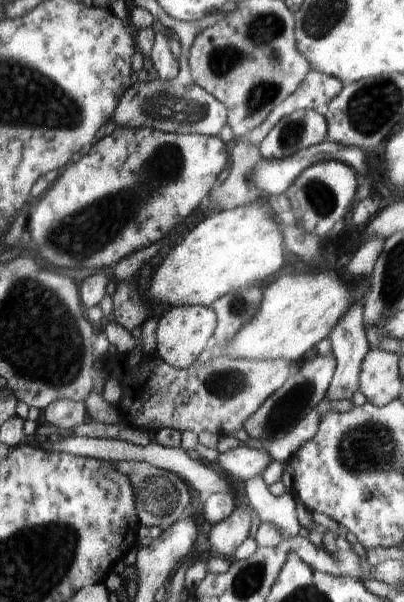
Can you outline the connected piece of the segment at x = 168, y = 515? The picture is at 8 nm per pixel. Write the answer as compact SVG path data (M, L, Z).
M119 461L116 468L128 476L132 481L132 488L136 495L136 508L143 526L171 526L181 516L185 506L189 504L189 488L185 480L177 473L158 469L152 464L141 461Z

